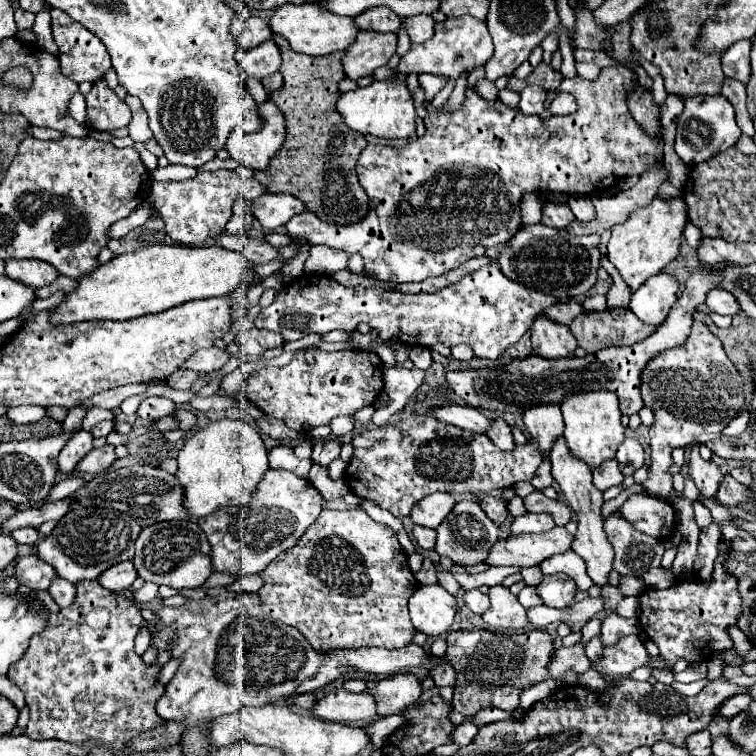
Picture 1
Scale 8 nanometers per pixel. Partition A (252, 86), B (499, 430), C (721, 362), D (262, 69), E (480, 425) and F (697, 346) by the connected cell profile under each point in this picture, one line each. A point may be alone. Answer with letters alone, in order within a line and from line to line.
A
B
C F
D
E

